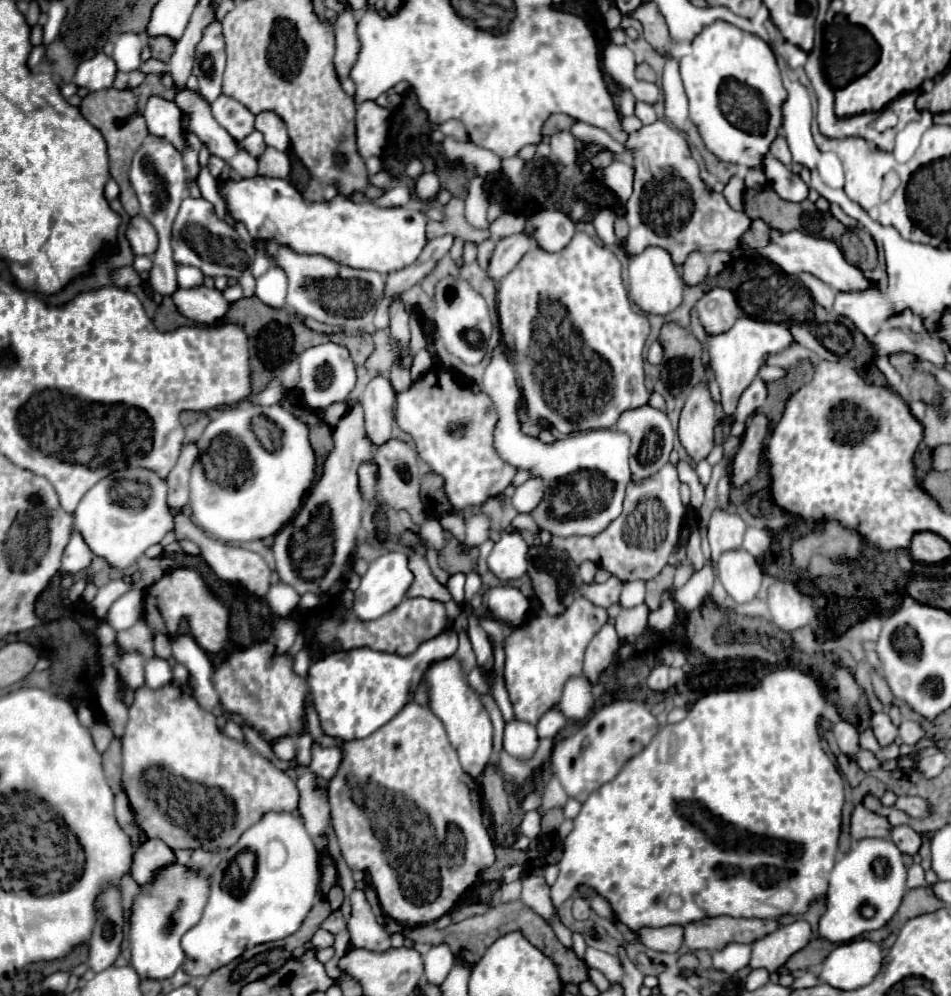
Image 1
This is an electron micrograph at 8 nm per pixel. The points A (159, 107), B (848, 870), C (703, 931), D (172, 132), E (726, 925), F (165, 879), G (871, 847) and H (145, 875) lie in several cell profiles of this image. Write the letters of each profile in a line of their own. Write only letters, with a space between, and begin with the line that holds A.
A D
B G
C E
F
H

